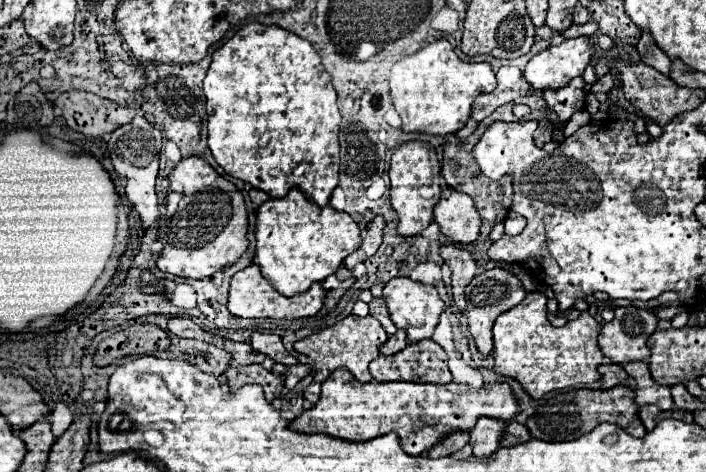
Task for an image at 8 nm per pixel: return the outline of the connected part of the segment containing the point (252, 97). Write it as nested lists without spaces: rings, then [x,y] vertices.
[[[251,22],[231,40],[213,52],[211,66],[203,80],[207,98],[209,148],[215,162],[233,178],[267,192],[271,198],[283,198],[291,188],[299,188],[305,198],[317,206],[327,206],[339,178],[339,124],[337,92],[329,74],[323,70],[319,54],[311,42],[279,26]]]

